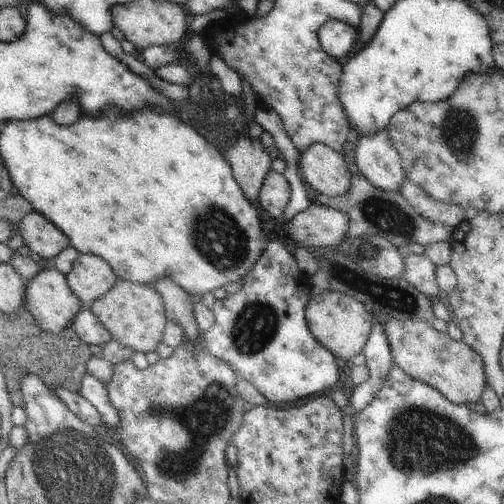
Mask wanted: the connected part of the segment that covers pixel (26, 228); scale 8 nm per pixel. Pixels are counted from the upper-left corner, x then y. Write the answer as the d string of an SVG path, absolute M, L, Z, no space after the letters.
M34 209L22 218L16 228L25 243L25 250L38 254L46 265L69 246L66 235Z

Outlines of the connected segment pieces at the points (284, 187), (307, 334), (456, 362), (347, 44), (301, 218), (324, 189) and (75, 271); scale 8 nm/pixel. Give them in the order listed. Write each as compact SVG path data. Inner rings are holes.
M270 169L260 189L260 206L272 217L280 216L290 201L290 192L286 177Z
M278 240L268 241L252 270L242 278L241 284L240 290L235 293L219 295L212 306L214 324L208 332L201 335L208 352L228 362L230 368L236 372L236 378L248 380L273 406L341 387L344 383L339 379L337 356L334 356L326 346L322 346L308 328L305 308L312 297L310 278L298 268L289 248Z
M387 319L384 325L393 361L410 378L436 388L452 404L474 406L479 403L487 385L480 354L476 354L464 341L452 340L448 334L438 332L431 323L424 320Z
M338 19L325 22L318 31L318 38L323 50L339 59L352 50L358 34L358 28Z
M312 204L287 224L288 236L302 248L334 248L346 244L348 216L339 210Z
M314 143L300 155L300 174L305 184L324 196L337 197L348 192L352 173L342 153L322 143Z
M80 253L72 270L66 274L66 280L72 292L80 298L83 308L90 309L93 302L108 294L118 277L101 256Z

